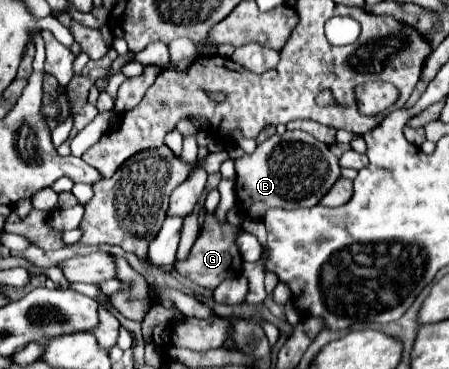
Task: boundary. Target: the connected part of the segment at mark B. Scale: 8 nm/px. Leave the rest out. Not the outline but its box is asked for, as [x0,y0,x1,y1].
[235,131,341,217]

